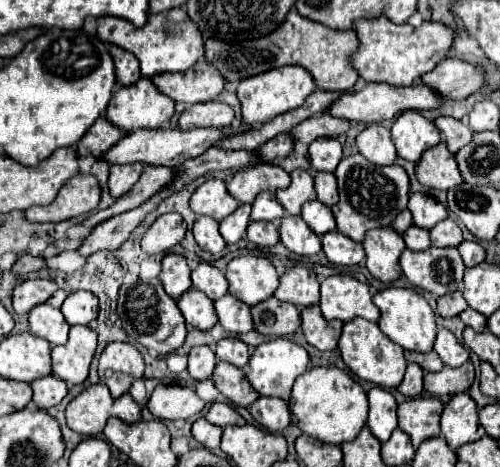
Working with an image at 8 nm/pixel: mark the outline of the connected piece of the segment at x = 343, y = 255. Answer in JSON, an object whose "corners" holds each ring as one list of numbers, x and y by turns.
{"corners":[[330,231,322,235,322,249,330,263,336,265,356,265,364,259,364,249,360,243,348,239,340,231]]}

